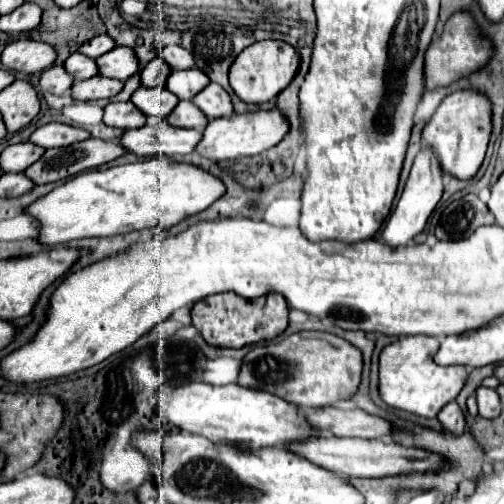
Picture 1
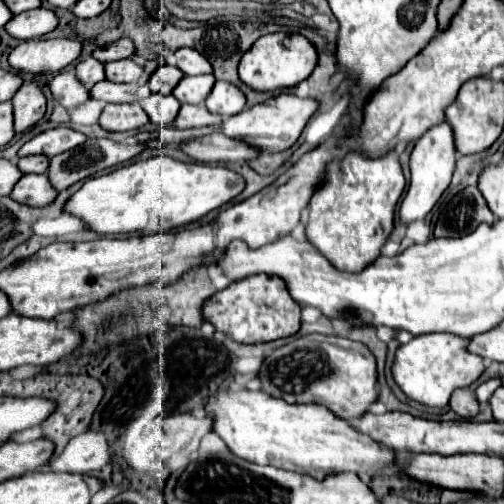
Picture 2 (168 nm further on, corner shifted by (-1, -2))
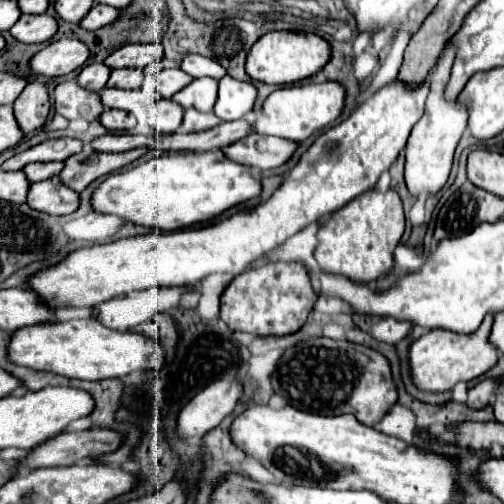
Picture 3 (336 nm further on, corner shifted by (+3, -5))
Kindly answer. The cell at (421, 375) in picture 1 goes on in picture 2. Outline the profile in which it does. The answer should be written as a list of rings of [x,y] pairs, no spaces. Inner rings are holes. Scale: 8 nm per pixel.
[[[424,334],[412,338],[400,346],[392,366],[396,384],[404,394],[420,404],[444,408],[456,388],[466,388],[484,372],[484,360],[478,354],[468,352],[470,338],[458,338],[456,334]]]

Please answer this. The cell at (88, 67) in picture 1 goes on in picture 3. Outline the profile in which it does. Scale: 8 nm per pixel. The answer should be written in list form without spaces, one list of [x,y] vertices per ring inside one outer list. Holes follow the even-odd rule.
[[[90,63],[90,65],[86,65],[86,67],[78,73],[78,83],[80,83],[84,89],[100,91],[100,89],[106,85],[108,75],[110,75],[110,69],[108,69],[104,63]]]

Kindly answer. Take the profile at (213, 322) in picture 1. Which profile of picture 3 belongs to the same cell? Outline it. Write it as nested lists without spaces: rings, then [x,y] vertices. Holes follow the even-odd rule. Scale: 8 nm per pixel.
[[[268,263],[236,275],[220,297],[220,319],[232,329],[260,337],[282,337],[296,333],[316,301],[310,277],[302,263]]]

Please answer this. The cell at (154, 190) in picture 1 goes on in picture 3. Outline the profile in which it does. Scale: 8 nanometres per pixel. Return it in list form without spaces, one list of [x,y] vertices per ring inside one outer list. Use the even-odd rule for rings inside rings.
[[[206,151],[206,153],[164,153],[160,157],[154,157],[146,163],[140,163],[136,167],[124,169],[120,173],[108,175],[92,193],[90,205],[98,213],[126,217],[128,223],[142,225],[142,227],[156,227],[162,231],[178,231],[184,227],[190,227],[194,223],[208,221],[222,211],[230,209],[232,205],[238,205],[246,199],[252,199],[260,195],[260,181],[246,173],[246,169],[238,163],[228,161],[222,151]]]

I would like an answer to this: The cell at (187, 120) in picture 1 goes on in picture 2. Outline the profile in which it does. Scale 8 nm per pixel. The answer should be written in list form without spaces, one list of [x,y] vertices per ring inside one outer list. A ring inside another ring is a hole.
[[[182,104],[178,118],[174,122],[176,128],[200,128],[200,126],[218,126],[222,118],[218,114],[210,114],[204,104],[192,106],[192,104]]]

